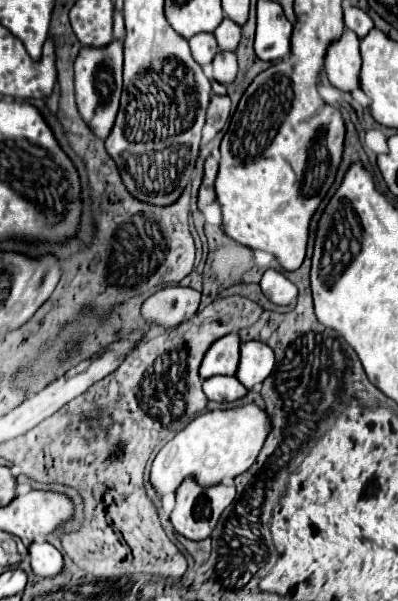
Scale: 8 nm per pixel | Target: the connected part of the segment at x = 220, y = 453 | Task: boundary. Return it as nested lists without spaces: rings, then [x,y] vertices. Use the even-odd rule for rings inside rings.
[[[257,405],[201,413],[161,447],[151,465],[149,481],[157,495],[163,499],[167,495],[175,495],[175,491],[187,477],[193,477],[205,489],[219,485],[225,479],[235,479],[255,463],[267,435],[269,417]]]

